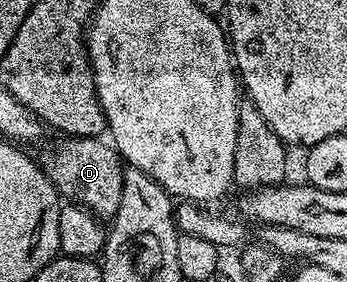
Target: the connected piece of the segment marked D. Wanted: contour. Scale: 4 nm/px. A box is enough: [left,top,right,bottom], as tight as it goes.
[40,136,124,218]

